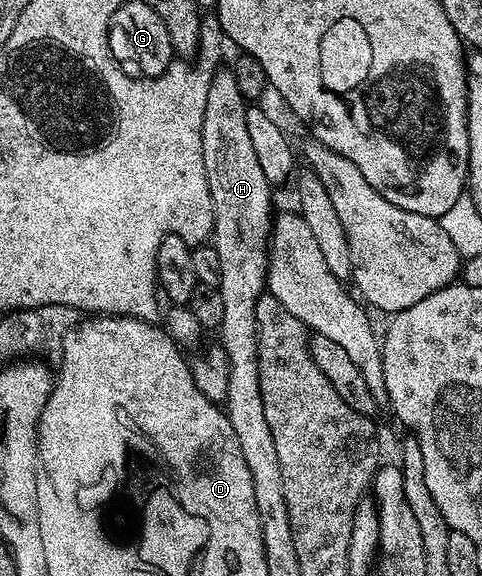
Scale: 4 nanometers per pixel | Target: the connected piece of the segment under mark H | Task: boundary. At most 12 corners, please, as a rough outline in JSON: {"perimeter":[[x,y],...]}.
{"perimeter":[[231,67],[209,83],[201,148],[242,454],[275,444],[259,382],[272,186]]}

